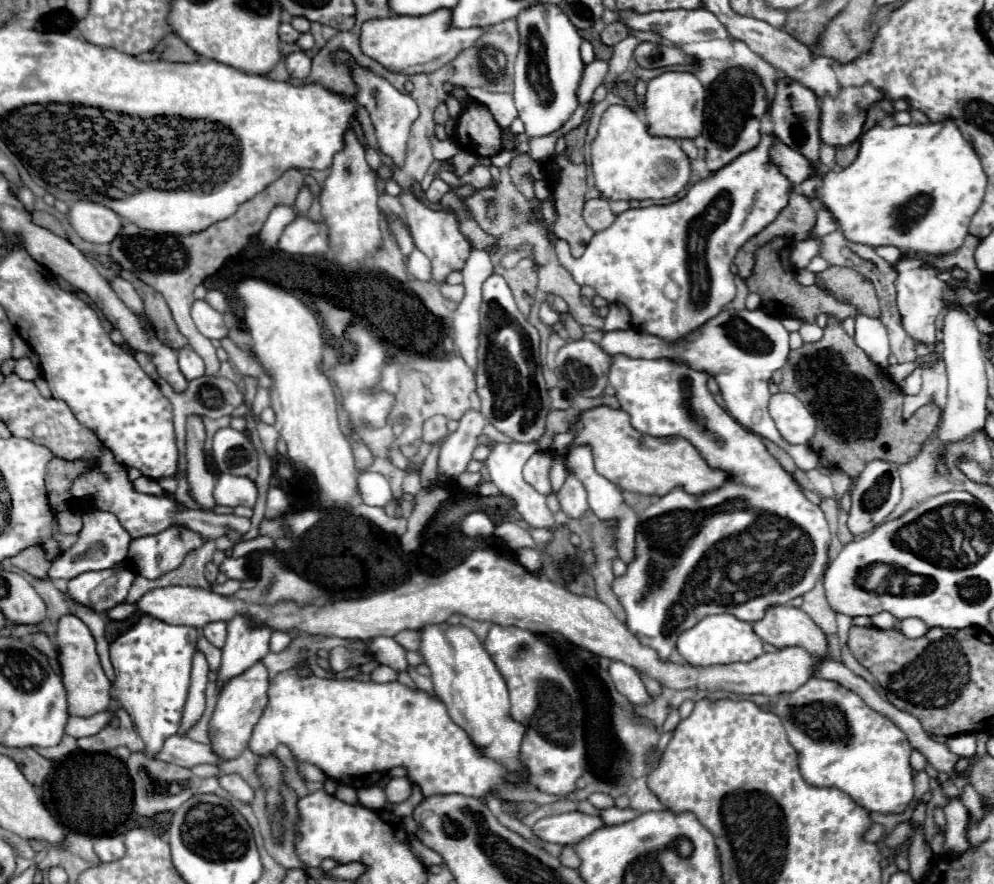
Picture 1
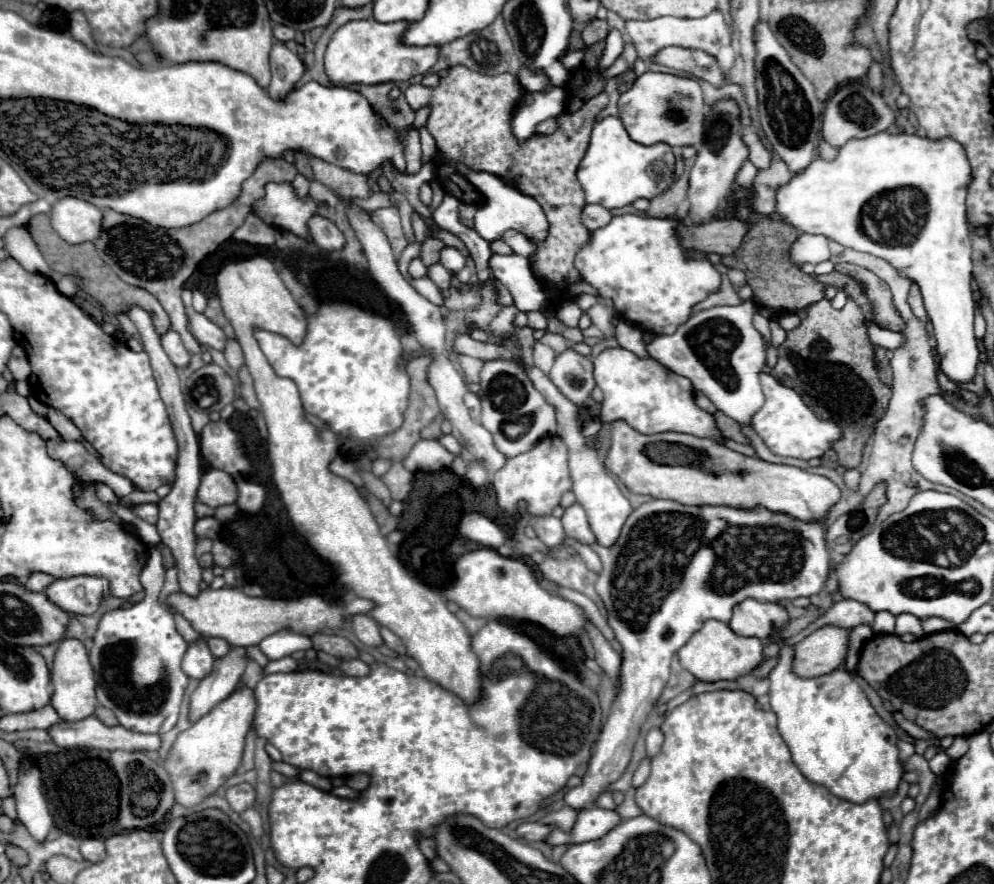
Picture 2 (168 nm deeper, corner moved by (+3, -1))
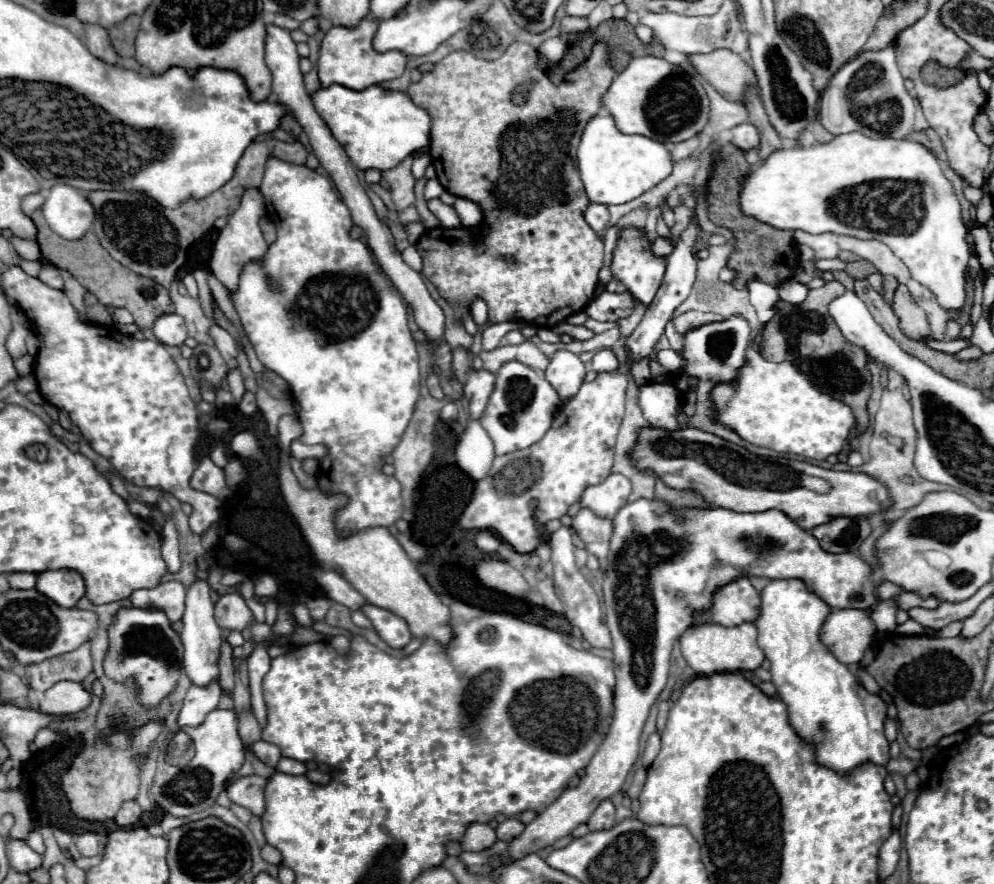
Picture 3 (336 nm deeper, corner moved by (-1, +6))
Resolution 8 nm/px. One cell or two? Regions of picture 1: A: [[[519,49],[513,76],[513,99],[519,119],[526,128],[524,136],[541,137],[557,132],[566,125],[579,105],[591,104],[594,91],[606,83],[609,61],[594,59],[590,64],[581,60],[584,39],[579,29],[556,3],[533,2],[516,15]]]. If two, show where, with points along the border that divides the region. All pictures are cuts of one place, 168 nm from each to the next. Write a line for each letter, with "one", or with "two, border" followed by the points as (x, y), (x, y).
A: two, border (585, 65), (575, 89), (578, 105)

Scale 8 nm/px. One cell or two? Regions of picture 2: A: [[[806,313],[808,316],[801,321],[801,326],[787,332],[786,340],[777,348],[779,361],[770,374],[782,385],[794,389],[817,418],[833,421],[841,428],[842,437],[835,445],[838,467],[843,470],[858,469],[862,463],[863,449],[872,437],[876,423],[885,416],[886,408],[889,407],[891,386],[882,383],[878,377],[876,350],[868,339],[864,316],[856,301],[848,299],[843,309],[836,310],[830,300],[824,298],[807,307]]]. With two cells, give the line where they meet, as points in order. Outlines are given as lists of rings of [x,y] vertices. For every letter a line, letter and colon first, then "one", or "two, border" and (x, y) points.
A: one

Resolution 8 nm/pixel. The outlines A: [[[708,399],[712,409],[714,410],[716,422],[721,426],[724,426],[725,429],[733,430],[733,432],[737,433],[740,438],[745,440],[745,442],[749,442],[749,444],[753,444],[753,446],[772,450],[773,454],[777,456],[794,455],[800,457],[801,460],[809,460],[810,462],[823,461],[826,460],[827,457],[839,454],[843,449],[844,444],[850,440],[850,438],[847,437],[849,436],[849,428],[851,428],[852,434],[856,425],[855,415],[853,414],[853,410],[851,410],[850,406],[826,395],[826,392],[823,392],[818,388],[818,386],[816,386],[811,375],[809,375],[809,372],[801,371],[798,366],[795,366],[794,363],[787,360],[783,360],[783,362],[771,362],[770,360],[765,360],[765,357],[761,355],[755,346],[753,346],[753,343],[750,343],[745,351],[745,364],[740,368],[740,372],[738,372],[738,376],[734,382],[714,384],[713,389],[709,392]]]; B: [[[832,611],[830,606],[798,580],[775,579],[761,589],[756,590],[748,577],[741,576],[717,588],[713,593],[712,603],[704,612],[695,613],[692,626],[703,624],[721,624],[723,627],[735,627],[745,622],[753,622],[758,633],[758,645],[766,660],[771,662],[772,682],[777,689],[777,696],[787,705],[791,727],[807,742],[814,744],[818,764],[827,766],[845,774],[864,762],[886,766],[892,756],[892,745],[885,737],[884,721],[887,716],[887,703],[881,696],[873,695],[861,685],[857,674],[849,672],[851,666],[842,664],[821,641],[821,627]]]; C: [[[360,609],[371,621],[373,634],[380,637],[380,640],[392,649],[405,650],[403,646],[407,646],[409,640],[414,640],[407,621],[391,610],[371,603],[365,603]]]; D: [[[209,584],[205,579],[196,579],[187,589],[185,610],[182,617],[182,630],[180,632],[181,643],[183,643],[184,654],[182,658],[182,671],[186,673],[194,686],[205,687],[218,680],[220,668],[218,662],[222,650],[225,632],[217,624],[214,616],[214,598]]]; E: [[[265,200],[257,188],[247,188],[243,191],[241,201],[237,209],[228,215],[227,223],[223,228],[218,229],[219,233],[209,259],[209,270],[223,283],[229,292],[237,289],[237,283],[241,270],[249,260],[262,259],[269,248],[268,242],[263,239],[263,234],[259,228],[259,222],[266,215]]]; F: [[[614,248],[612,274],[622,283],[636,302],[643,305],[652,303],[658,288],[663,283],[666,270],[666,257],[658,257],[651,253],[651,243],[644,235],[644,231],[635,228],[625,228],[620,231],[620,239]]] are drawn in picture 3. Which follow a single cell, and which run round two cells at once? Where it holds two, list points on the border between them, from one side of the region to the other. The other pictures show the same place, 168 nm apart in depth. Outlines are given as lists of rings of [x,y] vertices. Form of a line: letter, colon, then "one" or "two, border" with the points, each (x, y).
A: one
B: two, border (758, 591), (758, 614), (753, 621)
C: one
D: one
E: one
F: one

